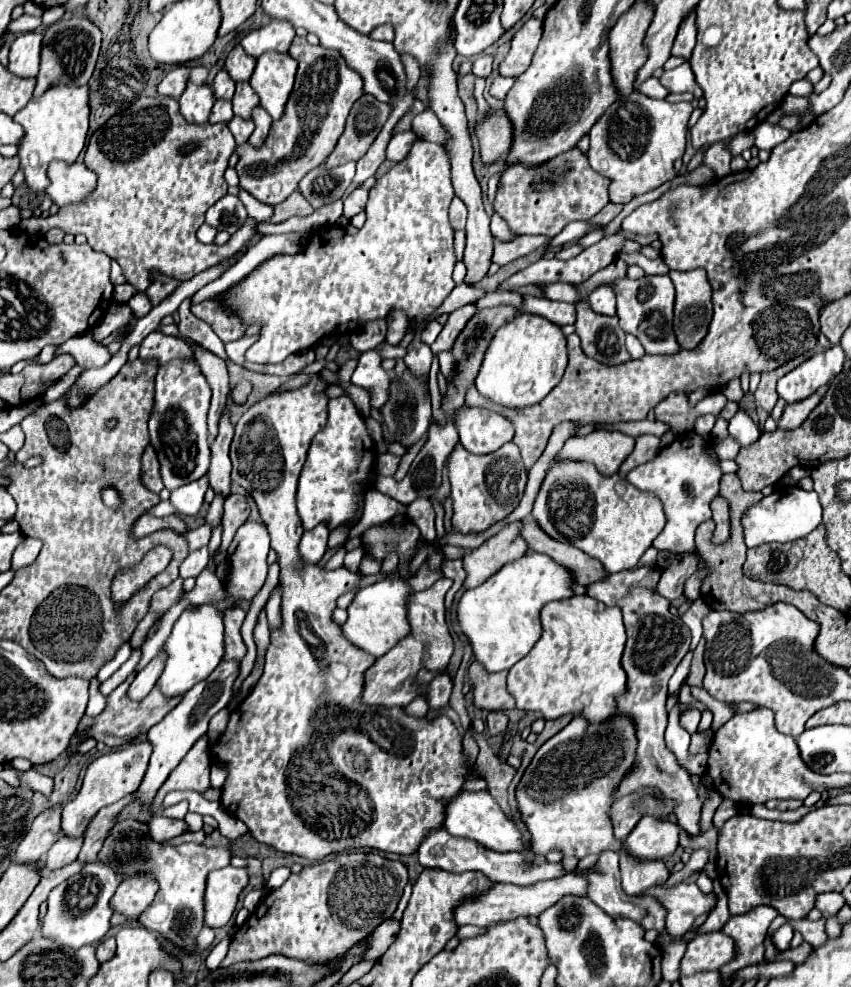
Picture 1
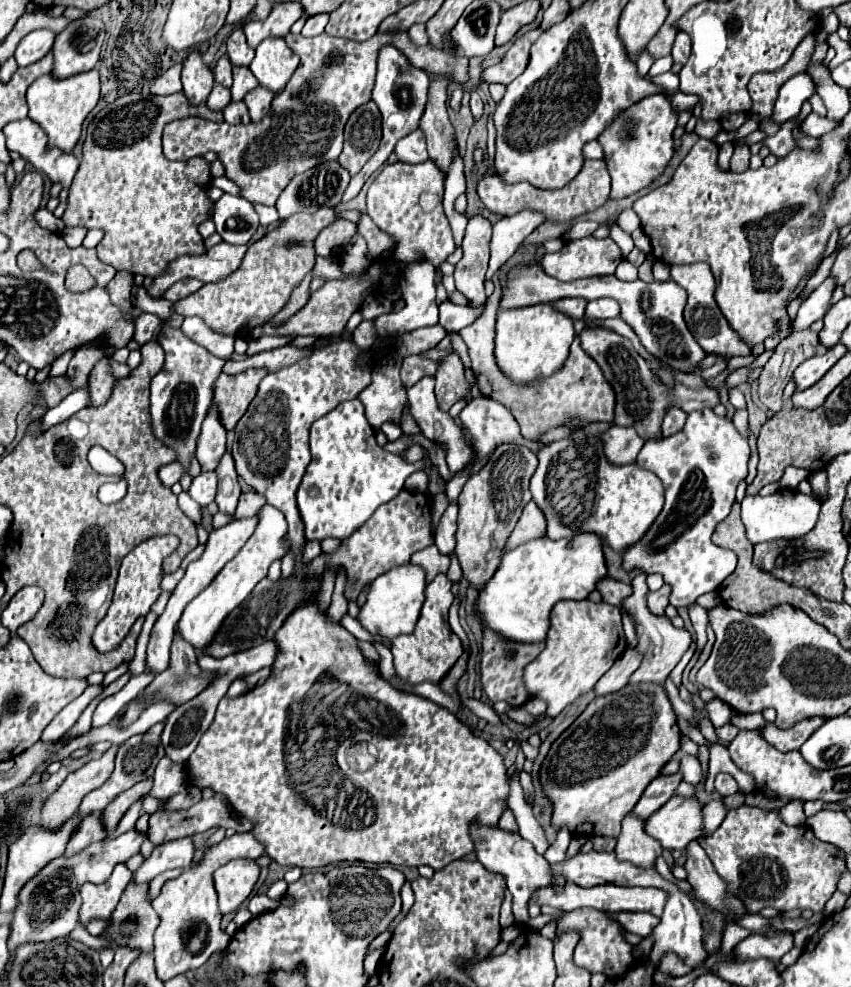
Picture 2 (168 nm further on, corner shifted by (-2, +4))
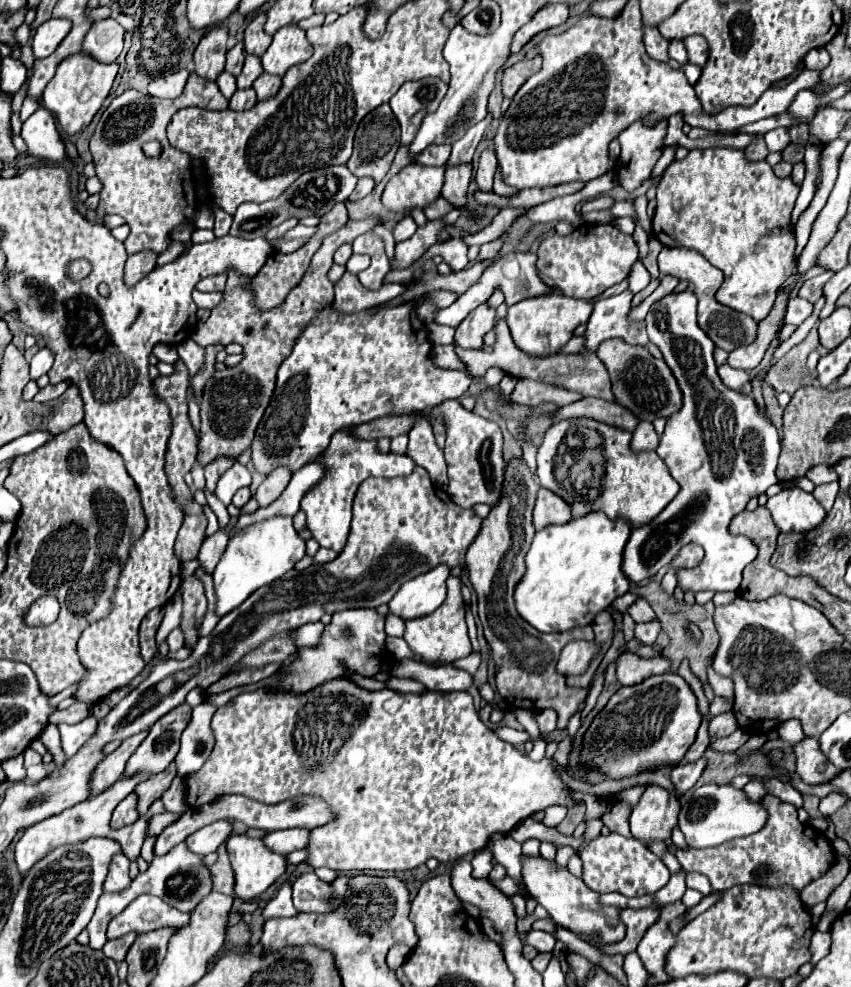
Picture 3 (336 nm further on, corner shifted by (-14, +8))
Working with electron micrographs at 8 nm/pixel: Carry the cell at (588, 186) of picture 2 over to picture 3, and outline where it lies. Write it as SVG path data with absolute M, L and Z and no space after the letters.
M483 150L481 158L479 158L479 168L477 168L477 184L483 192L491 192L493 186L493 174L495 174L495 154L493 150Z

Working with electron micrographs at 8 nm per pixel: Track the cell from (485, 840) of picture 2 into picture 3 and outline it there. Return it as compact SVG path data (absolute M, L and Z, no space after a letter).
M521 856L521 864L523 864L523 880L525 880L529 894L549 912L549 916L555 924L571 930L579 938L585 938L593 944L597 944L597 938L599 938L599 946L607 946L607 944L615 944L615 942L623 940L625 924L619 918L619 912L621 912L619 906L601 904L599 892L589 890L583 884L583 880L573 876L567 868L559 870L555 866L555 862L547 862L545 858Z

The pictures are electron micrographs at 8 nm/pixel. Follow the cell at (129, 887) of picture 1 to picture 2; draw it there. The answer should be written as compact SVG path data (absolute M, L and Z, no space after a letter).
M179 838L167 844L161 844L153 850L153 854L141 864L141 868L133 874L133 882L151 882L163 870L173 868L189 868L193 862L193 842L191 838Z

